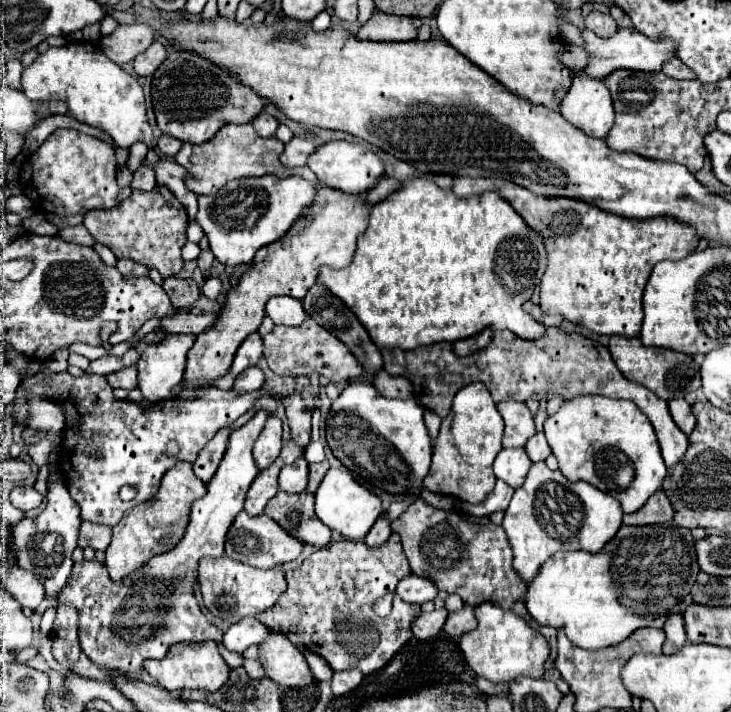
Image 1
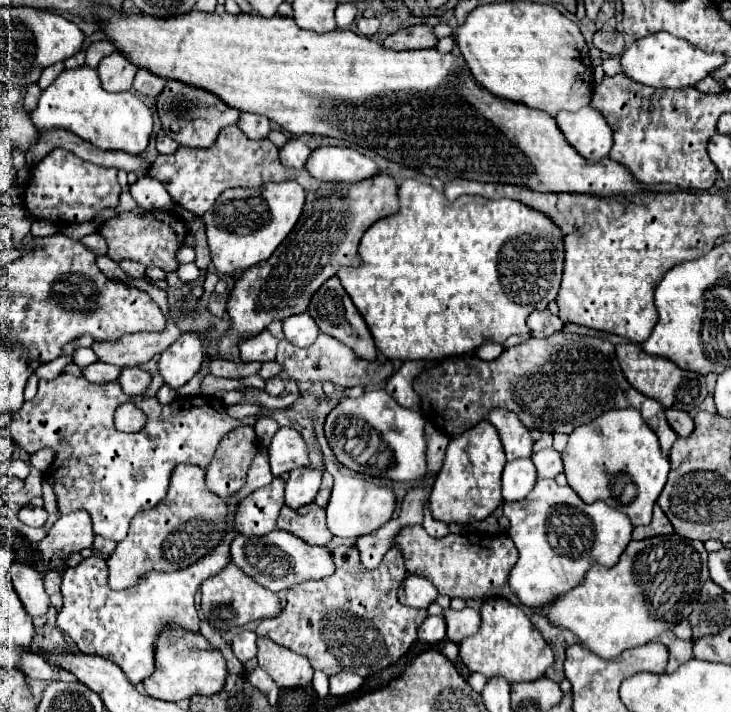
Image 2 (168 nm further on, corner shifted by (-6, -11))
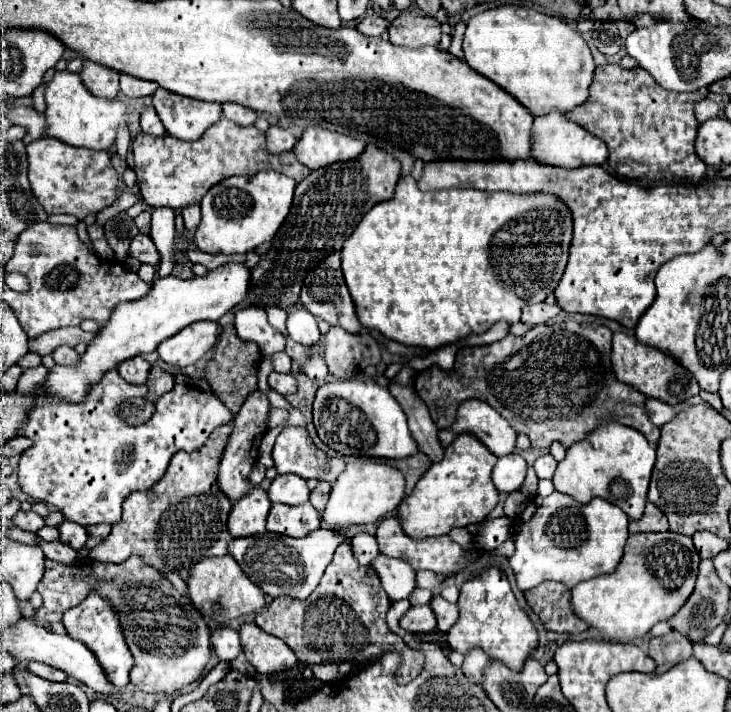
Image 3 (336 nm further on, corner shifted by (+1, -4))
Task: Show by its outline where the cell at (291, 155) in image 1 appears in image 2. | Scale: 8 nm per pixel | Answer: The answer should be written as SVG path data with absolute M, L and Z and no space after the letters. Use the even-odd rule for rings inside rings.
M290 139L284 147L280 147L280 163L286 167L294 167L294 169L302 169L306 159L310 157L312 149L300 141L300 139Z

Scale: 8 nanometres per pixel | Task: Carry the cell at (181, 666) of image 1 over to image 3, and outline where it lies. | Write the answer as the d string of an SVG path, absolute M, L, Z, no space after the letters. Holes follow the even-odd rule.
M131 556L125 564L101 564L89 566L65 566L55 560L45 560L45 574L37 592L43 596L43 606L35 614L37 620L51 624L59 622L61 614L83 600L91 588L105 592L113 600L113 608L121 616L129 650L133 650L135 666L131 670L131 682L151 694L175 694L203 678L211 660L209 626L193 604L189 604L173 588L169 580L155 568L149 568L139 556Z

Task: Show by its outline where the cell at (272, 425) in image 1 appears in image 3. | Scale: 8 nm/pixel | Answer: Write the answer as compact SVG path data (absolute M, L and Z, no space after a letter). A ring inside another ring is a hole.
M285 428L273 446L273 460L279 474L297 474L301 478L317 478L333 482L343 472L345 462L341 458L329 458L319 450L305 428Z

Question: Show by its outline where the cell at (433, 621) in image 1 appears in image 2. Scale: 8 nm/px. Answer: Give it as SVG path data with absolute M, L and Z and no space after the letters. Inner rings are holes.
M442 615L426 617L424 623L418 627L418 639L430 645L440 643L446 637L446 621Z

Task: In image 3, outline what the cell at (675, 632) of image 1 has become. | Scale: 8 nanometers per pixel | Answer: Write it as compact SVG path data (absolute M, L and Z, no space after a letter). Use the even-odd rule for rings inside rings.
M671 632L667 636L651 638L649 642L649 656L657 662L657 672L663 674L671 666L679 664L681 660L687 660L693 654L693 644L679 632Z

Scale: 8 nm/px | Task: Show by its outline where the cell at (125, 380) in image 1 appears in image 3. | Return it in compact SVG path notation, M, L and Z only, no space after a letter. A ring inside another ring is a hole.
M137 356L137 358L129 358L129 360L121 362L117 366L117 370L119 370L119 374L121 374L121 378L125 382L129 382L129 384L145 384L145 380L149 376L149 370L151 370L151 364L145 358Z

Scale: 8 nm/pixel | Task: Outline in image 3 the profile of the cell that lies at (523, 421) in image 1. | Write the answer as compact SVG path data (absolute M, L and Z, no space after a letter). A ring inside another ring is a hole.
M467 400L465 404L461 404L453 428L439 432L441 446L447 446L455 436L463 432L477 436L483 444L489 446L495 456L515 452L517 432L493 406L483 400Z

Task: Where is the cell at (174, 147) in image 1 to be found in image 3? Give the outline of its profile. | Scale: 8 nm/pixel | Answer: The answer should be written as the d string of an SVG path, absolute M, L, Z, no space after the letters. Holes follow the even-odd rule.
M145 108L141 114L141 128L145 134L155 136L155 138L163 138L165 136L165 128L155 112L155 108Z

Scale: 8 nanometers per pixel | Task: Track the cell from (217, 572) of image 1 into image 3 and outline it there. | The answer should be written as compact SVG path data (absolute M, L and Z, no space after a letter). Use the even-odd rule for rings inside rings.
M229 554L217 556L217 558L205 558L205 560L197 562L191 568L187 586L189 586L189 596L191 596L193 606L205 618L211 618L219 624L227 624L233 618L239 618L249 612L259 612L265 608L265 592L261 588L257 588L245 576L245 572L241 572L239 564Z

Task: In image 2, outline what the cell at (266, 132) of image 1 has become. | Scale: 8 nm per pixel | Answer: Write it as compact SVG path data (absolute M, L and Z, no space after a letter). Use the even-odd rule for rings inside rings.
M240 113L240 119L236 123L246 137L250 139L264 139L270 133L270 121L264 115L254 113Z

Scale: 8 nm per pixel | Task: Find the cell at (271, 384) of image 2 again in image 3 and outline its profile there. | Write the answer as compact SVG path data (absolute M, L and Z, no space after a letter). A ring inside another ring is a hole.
M271 372L269 374L269 386L273 390L277 390L279 394L293 394L297 390L297 382L291 374L279 374L279 372Z

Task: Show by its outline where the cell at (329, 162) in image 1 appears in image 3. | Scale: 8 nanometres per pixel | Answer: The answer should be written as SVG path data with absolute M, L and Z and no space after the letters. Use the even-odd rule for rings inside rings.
M307 128L293 148L297 160L309 170L325 168L335 162L347 162L361 156L365 144L349 138L339 132L331 132L325 128Z

